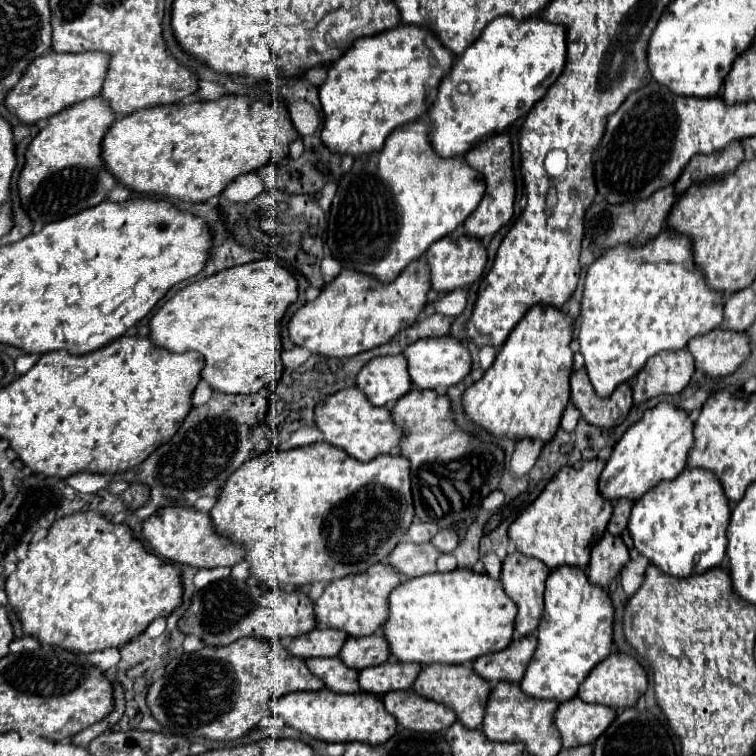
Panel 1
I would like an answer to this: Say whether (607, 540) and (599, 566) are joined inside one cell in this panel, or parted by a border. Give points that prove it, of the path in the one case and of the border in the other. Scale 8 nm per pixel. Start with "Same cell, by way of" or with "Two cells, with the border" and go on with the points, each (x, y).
Same cell, by way of (596, 554)

